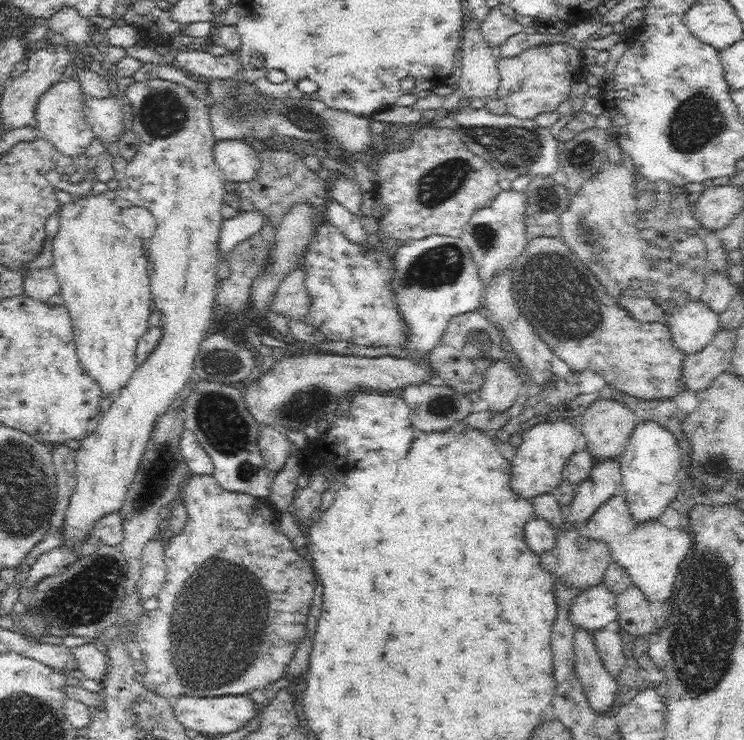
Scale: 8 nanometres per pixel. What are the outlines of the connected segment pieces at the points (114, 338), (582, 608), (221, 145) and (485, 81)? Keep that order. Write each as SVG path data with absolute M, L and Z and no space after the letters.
M90 188L85 193L71 194L68 202L59 204L57 231L52 236L52 269L58 277L59 293L69 310L78 357L98 379L104 396L118 394L136 368L136 340L147 331L146 321L151 312L145 239L126 228L120 220L122 212L123 208L115 206L106 192L92 192Z
M602 580L581 590L573 604L573 621L594 632L598 627L616 625L618 603L615 592Z
M216 141L214 156L226 180L239 184L252 180L261 166L258 149L255 150L244 141Z
M474 14L461 16L462 32L459 40L460 48L460 78L457 82L461 96L470 96L470 99L497 96L497 86L499 85L499 70L497 67L498 54L495 48L490 46L490 42L484 31L482 31L483 21L478 20Z

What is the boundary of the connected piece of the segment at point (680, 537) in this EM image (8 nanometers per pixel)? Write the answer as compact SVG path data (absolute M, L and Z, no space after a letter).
M625 493L613 494L610 498L607 498L600 506L593 510L593 513L583 522L580 526L580 532L590 537L598 537L610 545L612 549L613 560L616 560L630 571L634 584L638 584L644 594L648 596L650 602L661 601L666 602L664 598L670 594L678 582L678 565L689 549L691 543L691 535L689 530L684 530L682 526L670 526L664 525L664 520L660 517L636 519L634 513L630 511L628 503L626 502Z

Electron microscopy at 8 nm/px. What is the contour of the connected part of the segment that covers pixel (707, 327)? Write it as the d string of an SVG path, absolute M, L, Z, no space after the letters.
M702 300L680 307L666 320L676 345L687 353L700 350L720 328L720 314Z

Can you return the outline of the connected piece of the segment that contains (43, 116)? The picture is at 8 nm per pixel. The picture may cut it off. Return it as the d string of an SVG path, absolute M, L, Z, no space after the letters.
M63 78L52 83L38 98L34 106L34 123L39 131L39 138L46 140L61 152L61 155L79 156L93 142L92 130L85 120L87 99L80 81L73 78Z

